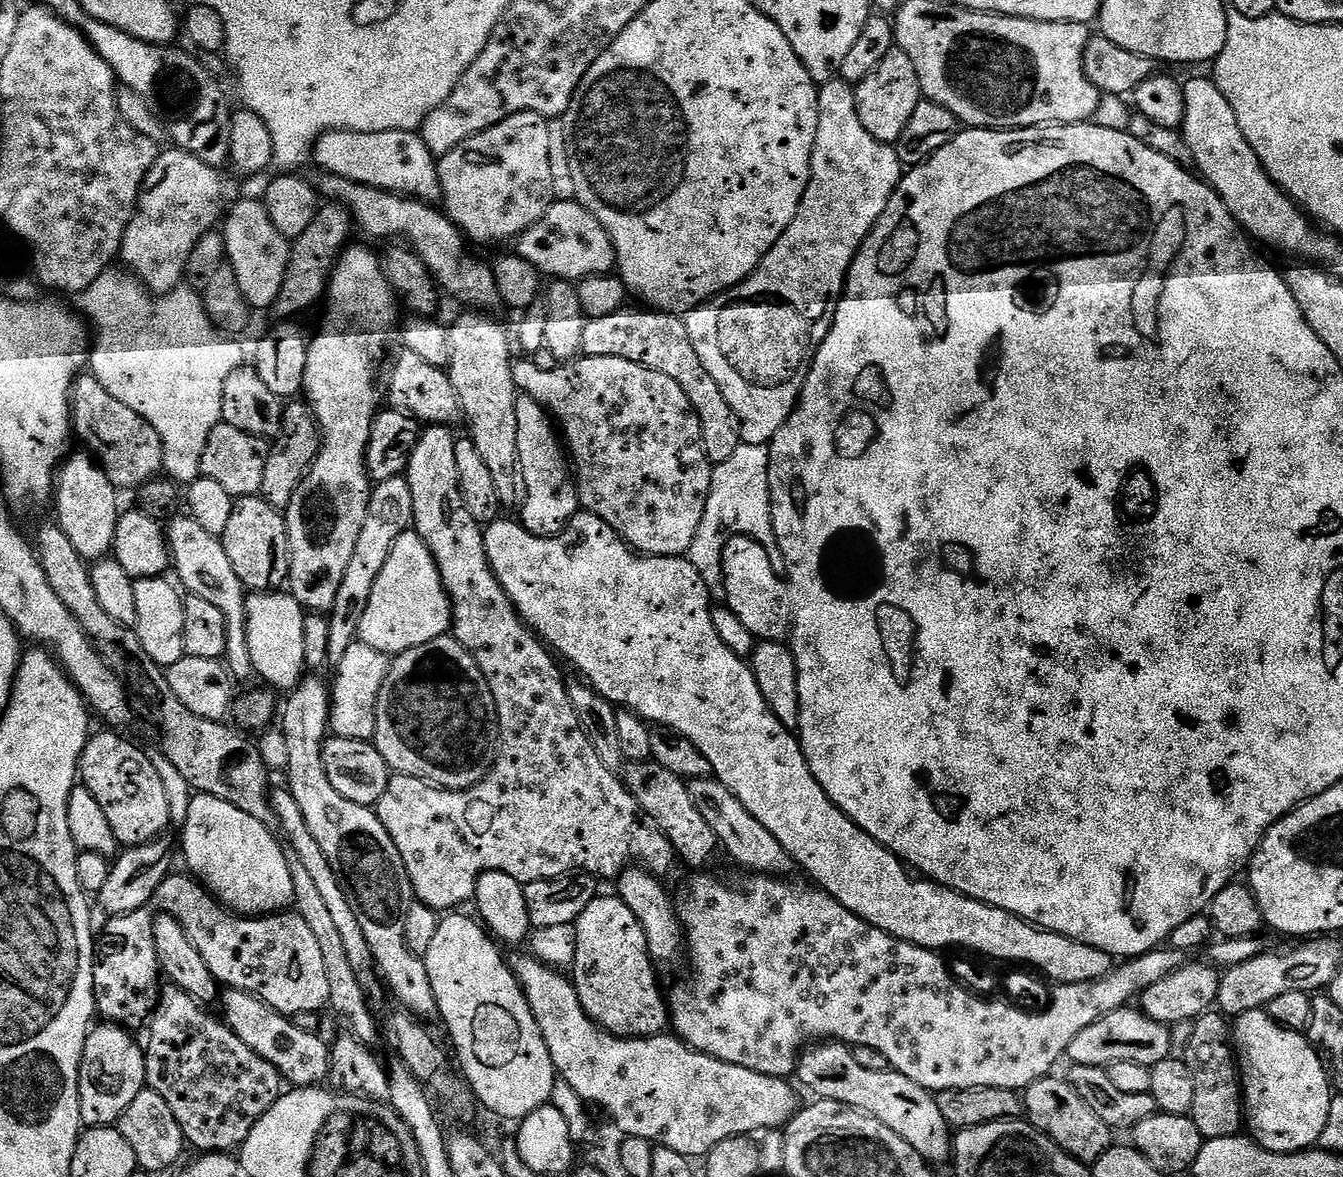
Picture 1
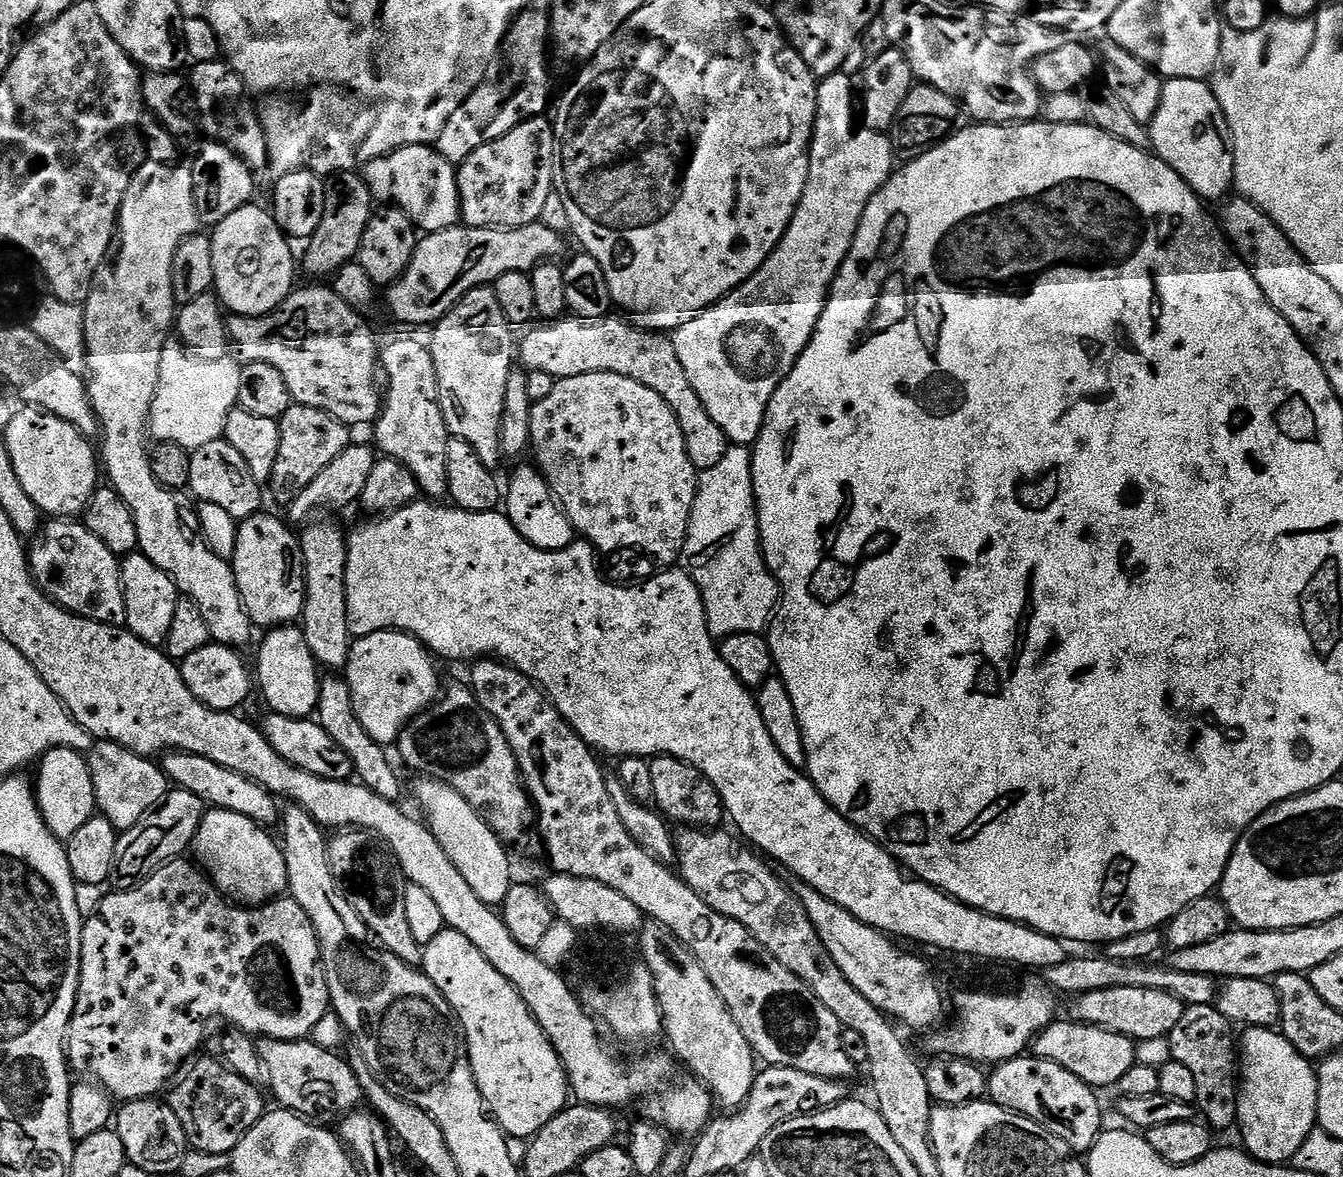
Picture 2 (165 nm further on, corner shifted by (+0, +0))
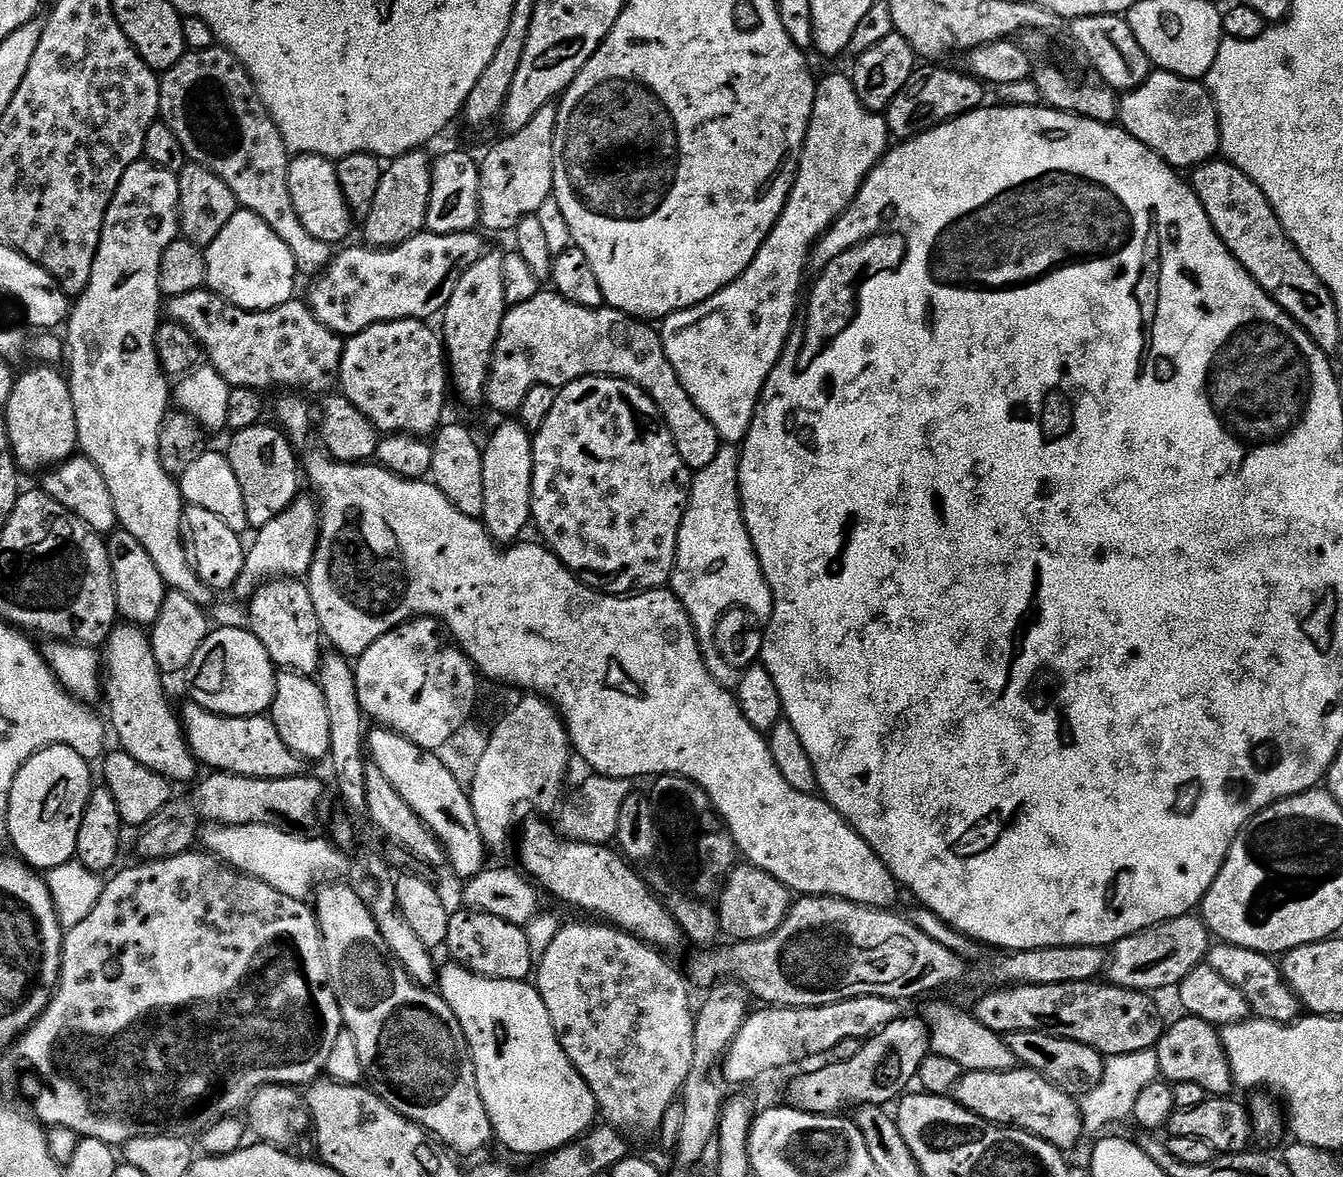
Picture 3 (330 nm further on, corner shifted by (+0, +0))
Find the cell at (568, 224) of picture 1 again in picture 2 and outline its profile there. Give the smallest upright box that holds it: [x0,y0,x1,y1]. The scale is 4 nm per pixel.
[387,222,564,325]

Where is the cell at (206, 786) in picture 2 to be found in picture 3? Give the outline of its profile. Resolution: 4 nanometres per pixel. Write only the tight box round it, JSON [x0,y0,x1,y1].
[102,622,198,785]

